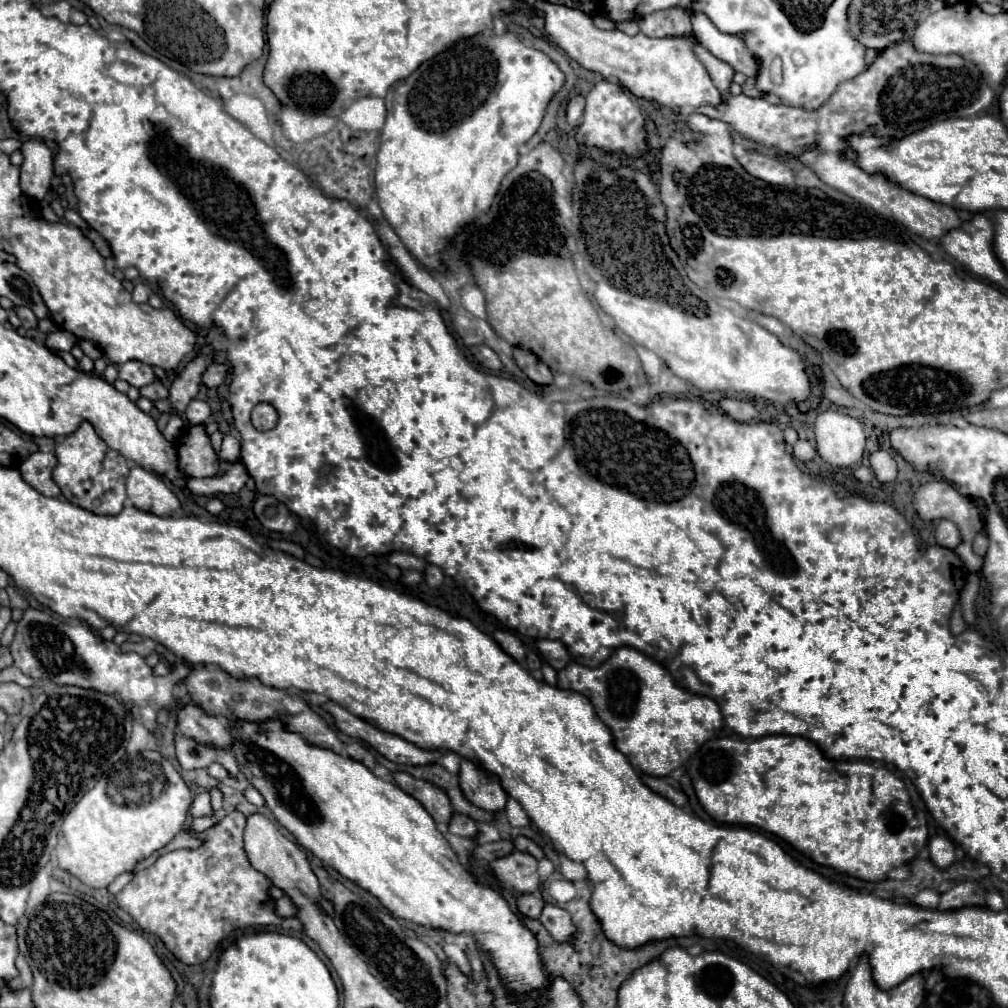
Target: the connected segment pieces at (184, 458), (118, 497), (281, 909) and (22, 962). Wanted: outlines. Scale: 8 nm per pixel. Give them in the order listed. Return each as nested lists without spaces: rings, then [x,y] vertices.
[[[190,425],[184,431],[178,441],[178,463],[188,477],[214,477],[218,473],[220,459],[204,425]]]
[[[82,423],[78,431],[64,437],[56,445],[54,453],[58,457],[54,481],[70,503],[100,515],[120,513],[126,505],[126,477],[130,471],[128,461],[104,443],[90,423]]]
[[[282,897],[276,901],[276,913],[280,917],[294,917],[298,913],[298,907],[292,903],[290,897]]]
[[[18,955],[16,967],[18,967],[20,975],[16,979],[12,979],[8,985],[12,989],[30,989],[32,987],[32,971],[30,971],[30,967],[28,967],[28,963],[26,963],[26,959],[22,955]]]

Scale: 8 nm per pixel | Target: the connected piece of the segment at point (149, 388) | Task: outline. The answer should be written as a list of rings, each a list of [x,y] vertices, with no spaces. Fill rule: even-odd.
[[[156,379],[154,383],[142,387],[142,389],[140,389],[140,395],[146,397],[146,399],[150,399],[150,401],[160,401],[160,399],[166,399],[166,397],[168,397],[168,389]]]

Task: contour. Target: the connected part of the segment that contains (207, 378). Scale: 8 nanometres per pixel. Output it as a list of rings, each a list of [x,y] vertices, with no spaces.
[[[212,363],[206,373],[202,375],[202,383],[206,387],[218,387],[226,381],[226,375],[228,375],[228,367],[222,365],[222,363]]]

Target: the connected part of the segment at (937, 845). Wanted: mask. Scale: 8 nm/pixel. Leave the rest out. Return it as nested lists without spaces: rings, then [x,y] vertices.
[[[936,835],[936,837],[930,837],[928,841],[928,851],[930,851],[930,859],[936,867],[940,869],[946,869],[954,863],[954,857],[956,857],[956,847],[954,843],[948,839],[948,837],[942,837],[942,835]]]

